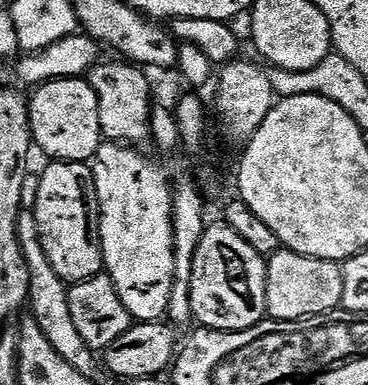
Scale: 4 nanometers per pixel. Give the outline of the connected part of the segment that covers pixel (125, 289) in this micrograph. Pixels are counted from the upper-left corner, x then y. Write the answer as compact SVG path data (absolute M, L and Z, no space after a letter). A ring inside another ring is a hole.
M103 143L90 162L97 202L97 236L103 251L103 269L117 287L121 303L136 322L157 321L166 314L174 279L174 239L172 237L172 186L153 162L123 143Z

